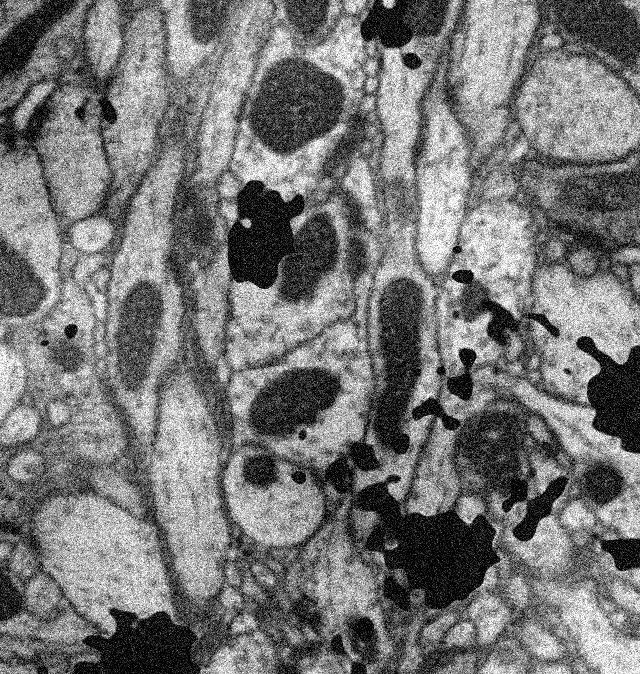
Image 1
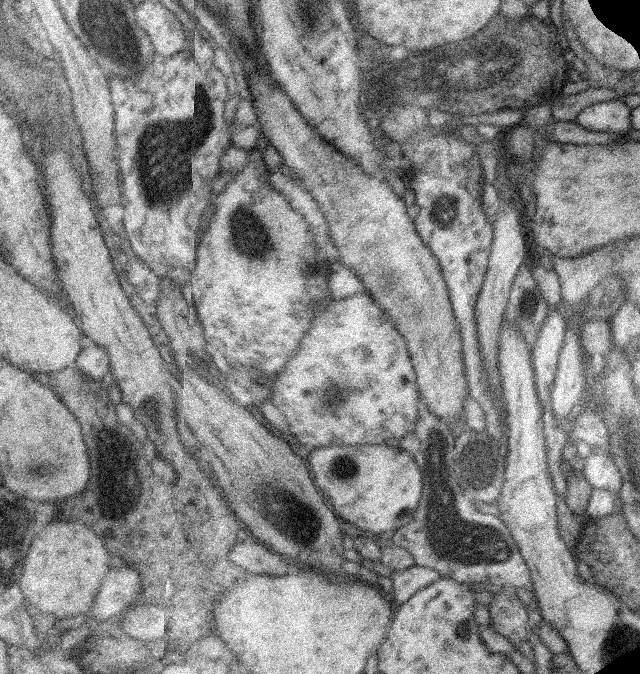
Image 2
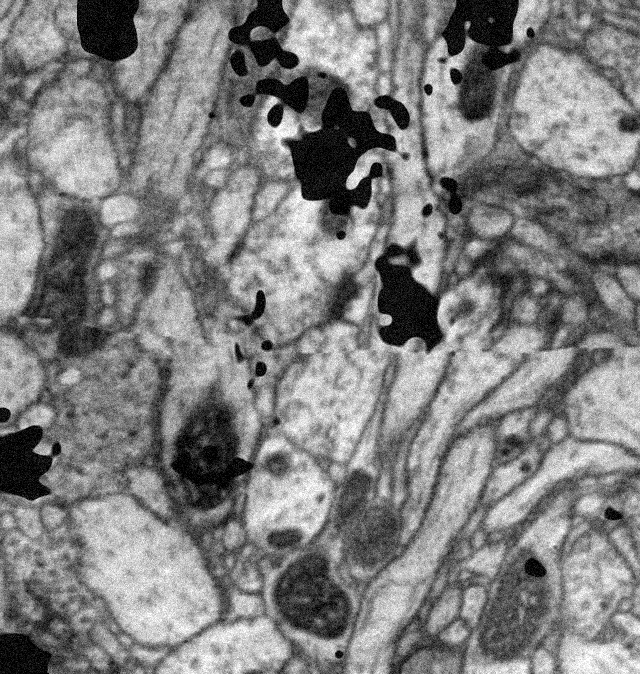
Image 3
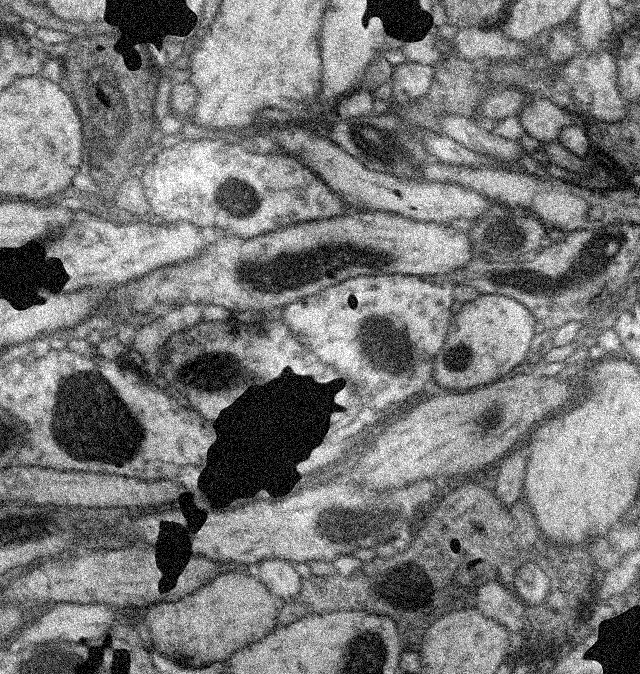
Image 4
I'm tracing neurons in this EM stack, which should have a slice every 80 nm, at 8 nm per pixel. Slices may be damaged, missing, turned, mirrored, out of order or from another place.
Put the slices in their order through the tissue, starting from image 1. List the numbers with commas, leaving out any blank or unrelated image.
1, 4, 2, 3

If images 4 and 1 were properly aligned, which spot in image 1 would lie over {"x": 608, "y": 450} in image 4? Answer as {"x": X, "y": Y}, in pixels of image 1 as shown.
{"x": 125, "y": 601}

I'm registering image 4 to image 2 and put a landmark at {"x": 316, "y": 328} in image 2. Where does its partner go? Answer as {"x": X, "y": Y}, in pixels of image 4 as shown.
{"x": 312, "y": 345}

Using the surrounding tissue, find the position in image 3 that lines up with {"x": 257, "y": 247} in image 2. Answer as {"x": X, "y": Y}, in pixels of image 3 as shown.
{"x": 329, "y": 232}

